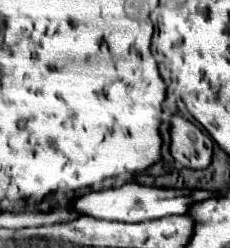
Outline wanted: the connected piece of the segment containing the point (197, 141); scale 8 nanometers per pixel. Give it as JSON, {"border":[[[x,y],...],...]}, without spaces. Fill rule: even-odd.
{"border":[[[182,116],[170,120],[170,154],[184,168],[202,170],[212,162],[212,140],[210,136]]]}

